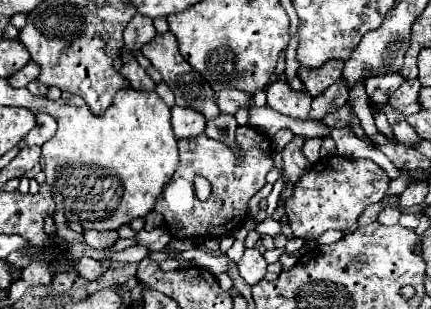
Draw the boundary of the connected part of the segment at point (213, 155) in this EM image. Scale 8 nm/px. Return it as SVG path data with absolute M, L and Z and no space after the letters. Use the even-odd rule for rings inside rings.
M240 125L236 139L240 149L246 153L242 163L236 161L236 153L230 147L206 137L204 133L200 137L178 141L180 167L154 205L154 211L164 217L172 237L222 237L244 223L248 215L248 201L266 185L266 175L274 167L274 161L270 137L254 131L252 127ZM196 175L202 175L212 183L212 195L208 201L200 201L194 195L192 181Z

